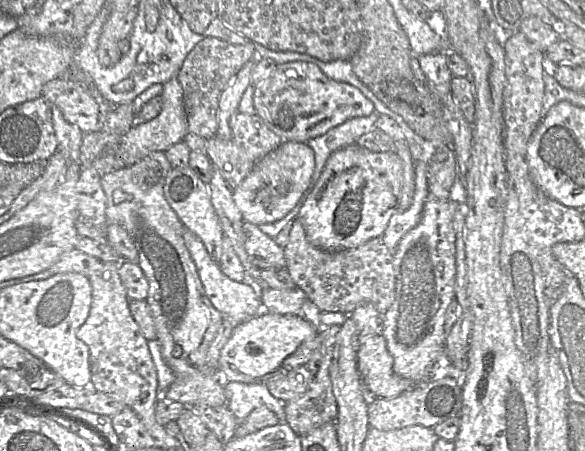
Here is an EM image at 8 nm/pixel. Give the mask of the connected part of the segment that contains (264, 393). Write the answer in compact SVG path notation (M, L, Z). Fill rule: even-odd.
M226 381L224 390L227 405L237 420L242 421L257 407L266 406L279 418L279 423L286 422L286 402L274 397L266 384L247 384L236 381Z

